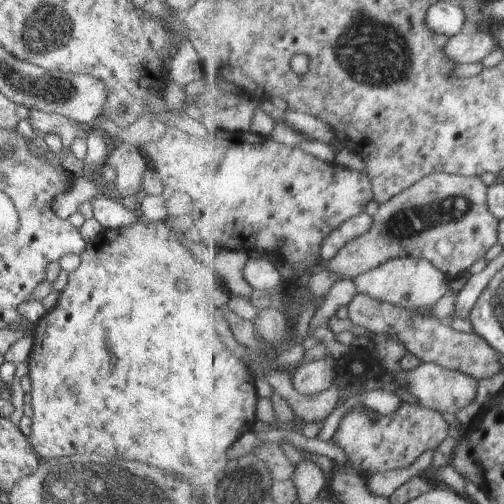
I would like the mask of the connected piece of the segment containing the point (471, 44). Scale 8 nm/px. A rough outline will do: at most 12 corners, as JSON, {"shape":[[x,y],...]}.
{"shape":[[467,24],[449,37],[445,54],[455,64],[480,63],[497,43]]}

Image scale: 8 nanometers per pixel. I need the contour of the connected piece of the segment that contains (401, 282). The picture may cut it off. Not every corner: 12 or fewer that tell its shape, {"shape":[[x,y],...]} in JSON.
{"shape":[[392,258],[354,280],[358,293],[431,307],[450,279],[430,261]]}

